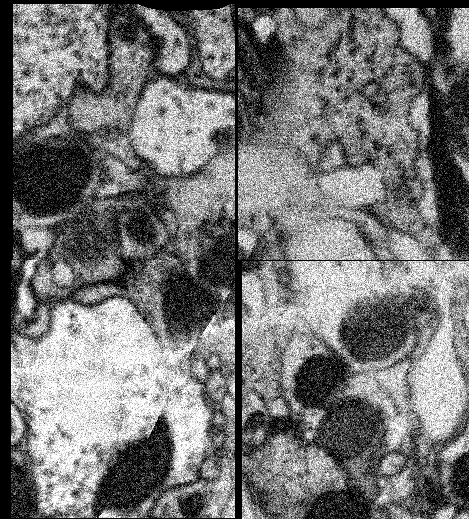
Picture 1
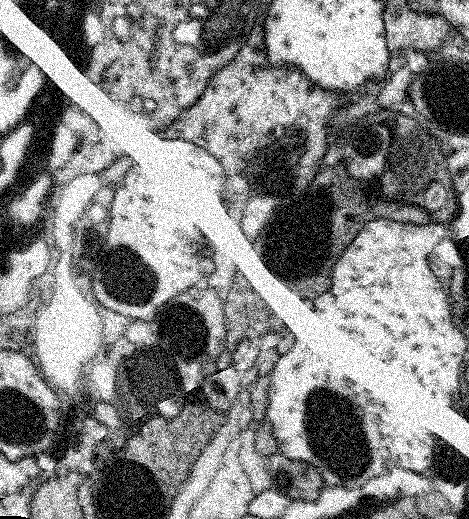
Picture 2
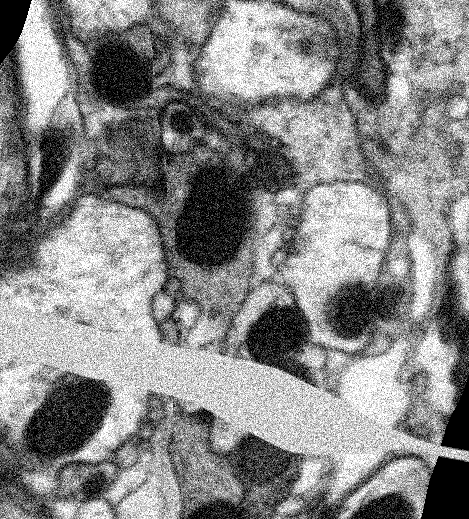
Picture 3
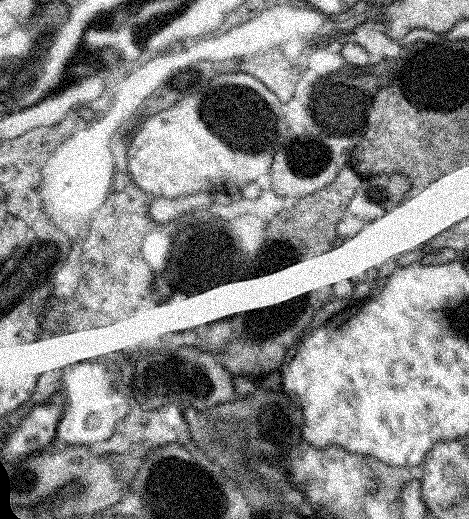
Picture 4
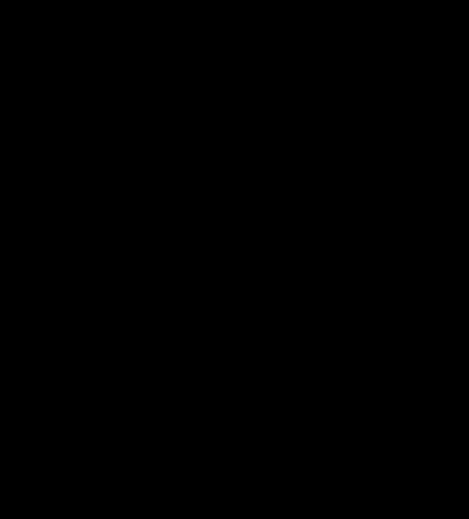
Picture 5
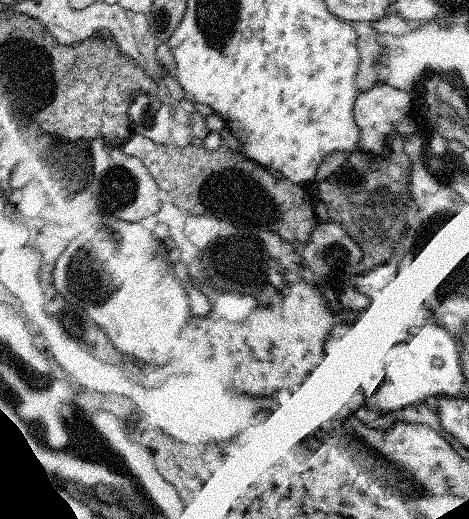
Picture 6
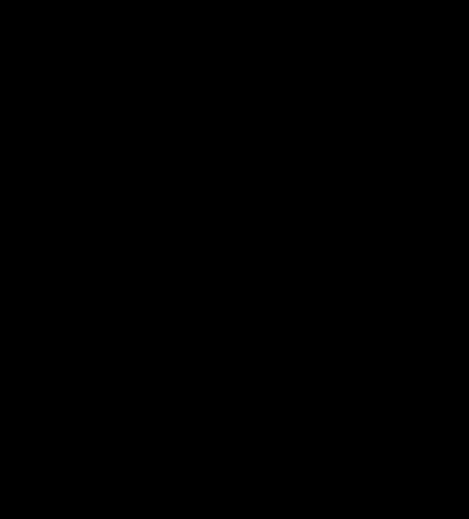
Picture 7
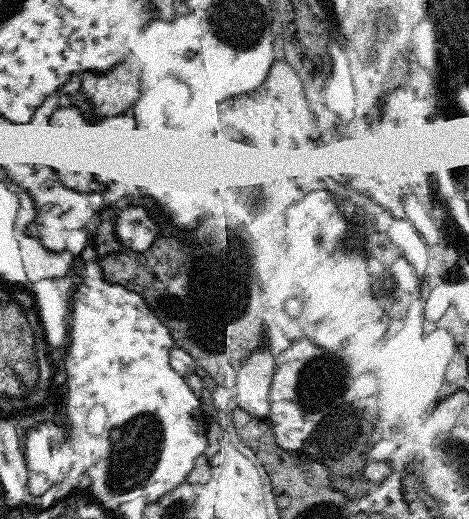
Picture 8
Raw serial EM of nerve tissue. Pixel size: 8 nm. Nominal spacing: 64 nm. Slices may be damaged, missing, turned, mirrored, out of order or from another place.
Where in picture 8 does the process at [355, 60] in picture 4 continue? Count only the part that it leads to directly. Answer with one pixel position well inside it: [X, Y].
[377, 472]

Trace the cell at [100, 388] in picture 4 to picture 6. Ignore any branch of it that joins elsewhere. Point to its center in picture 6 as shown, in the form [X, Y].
[418, 356]

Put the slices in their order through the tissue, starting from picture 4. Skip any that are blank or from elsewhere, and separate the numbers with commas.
4, 6, 1, 2, 3, 8

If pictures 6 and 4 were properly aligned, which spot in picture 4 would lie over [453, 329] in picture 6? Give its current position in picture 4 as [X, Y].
[115, 443]

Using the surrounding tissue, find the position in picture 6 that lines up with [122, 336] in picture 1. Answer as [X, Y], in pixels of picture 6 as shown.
[290, 148]

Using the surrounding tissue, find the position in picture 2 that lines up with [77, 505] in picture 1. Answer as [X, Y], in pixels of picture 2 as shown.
[389, 464]

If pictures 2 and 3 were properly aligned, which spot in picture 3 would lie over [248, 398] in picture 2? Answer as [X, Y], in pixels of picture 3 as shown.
[160, 422]

